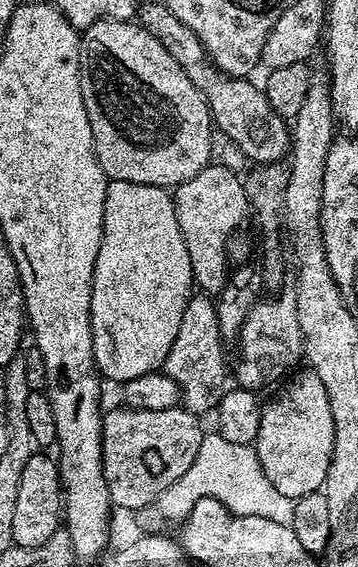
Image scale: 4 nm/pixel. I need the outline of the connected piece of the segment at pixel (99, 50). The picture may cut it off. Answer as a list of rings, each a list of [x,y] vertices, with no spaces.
[[[103,19],[87,27],[81,34],[81,38],[80,75],[82,82],[80,83],[80,91],[84,99],[84,107],[88,111],[88,123],[92,123],[92,139],[94,140],[96,159],[110,181],[176,187],[180,183],[192,179],[192,175],[199,173],[204,166],[211,164],[210,152],[212,154],[215,152],[216,144],[214,145],[215,134],[212,132],[212,114],[209,105],[206,104],[206,96],[194,86],[192,79],[188,79],[188,75],[184,75],[180,63],[176,63],[176,59],[172,59],[172,55],[168,55],[168,51],[164,51],[164,47],[160,47],[160,43],[156,43],[156,39],[152,39],[152,35],[148,35],[148,31],[142,28],[141,24],[135,23],[133,20],[112,21]]]

